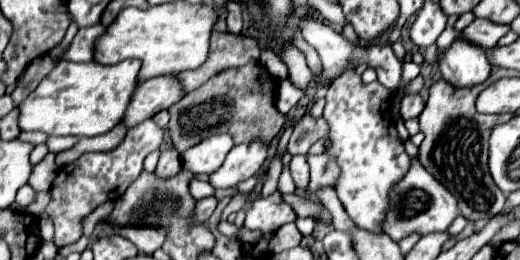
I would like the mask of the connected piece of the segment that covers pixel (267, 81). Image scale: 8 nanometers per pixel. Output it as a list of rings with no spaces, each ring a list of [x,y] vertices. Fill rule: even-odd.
[[[257,63],[213,75],[199,89],[183,95],[175,105],[171,105],[169,115],[169,135],[179,153],[215,133],[229,133],[235,145],[249,143],[257,137],[269,141],[277,137],[285,125],[283,113],[275,107],[275,79]]]

